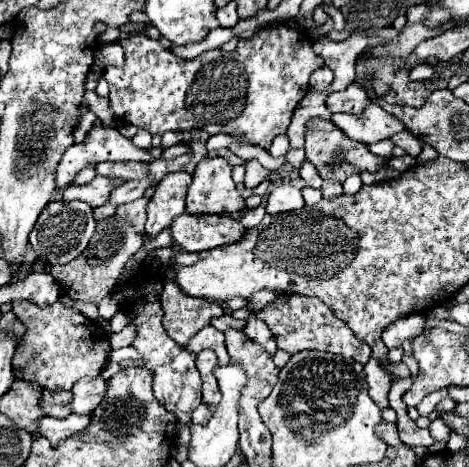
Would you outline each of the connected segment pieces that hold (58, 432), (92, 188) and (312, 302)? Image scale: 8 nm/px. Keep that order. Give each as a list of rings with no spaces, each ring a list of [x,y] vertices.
[[[70,414],[66,420],[56,420],[52,416],[46,416],[38,422],[40,426],[40,436],[46,436],[52,444],[58,444],[60,440],[66,440],[68,436],[74,436],[90,426],[90,416],[80,416],[80,414]]]
[[[96,176],[92,182],[82,184],[82,186],[68,186],[64,190],[64,198],[68,202],[72,200],[82,200],[88,202],[92,208],[104,206],[110,200],[110,194],[114,188],[118,188],[122,182],[118,178],[106,178],[106,176]]]
[[[284,294],[284,296],[286,302],[274,300],[264,310],[260,310],[260,320],[268,324],[280,350],[288,352],[290,356],[302,350],[320,350],[320,352],[340,354],[344,358],[354,358],[360,364],[368,362],[370,346],[362,344],[362,340],[352,336],[350,328],[346,328],[346,324],[342,324],[342,320],[338,320],[324,302],[300,294]]]

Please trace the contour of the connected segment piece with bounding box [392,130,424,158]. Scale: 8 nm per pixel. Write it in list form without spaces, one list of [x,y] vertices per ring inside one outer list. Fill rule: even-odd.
[[[406,130],[400,132],[398,136],[392,136],[392,142],[394,142],[396,146],[400,146],[400,148],[402,148],[408,156],[412,156],[412,158],[418,158],[420,152],[422,152],[422,146],[424,146],[418,138],[412,138]]]

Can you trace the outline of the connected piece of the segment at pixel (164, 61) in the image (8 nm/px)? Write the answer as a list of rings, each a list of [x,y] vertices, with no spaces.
[[[272,24],[254,34],[248,40],[240,40],[234,52],[222,52],[220,48],[208,50],[194,60],[180,60],[158,40],[144,34],[132,34],[120,42],[124,48],[124,66],[106,68],[106,80],[110,84],[110,108],[118,120],[142,126],[150,134],[164,134],[166,130],[202,130],[208,134],[226,132],[230,136],[242,136],[254,146],[270,150],[272,140],[278,134],[286,134],[294,108],[308,92],[310,74],[324,66],[324,60],[314,54],[310,38],[286,24]]]

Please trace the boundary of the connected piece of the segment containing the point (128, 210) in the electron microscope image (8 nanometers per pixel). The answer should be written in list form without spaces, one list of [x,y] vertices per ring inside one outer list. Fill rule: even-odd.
[[[138,198],[138,200],[134,200],[134,202],[130,202],[130,204],[122,204],[122,206],[118,206],[118,210],[116,210],[116,216],[122,220],[122,218],[126,218],[126,220],[130,220],[136,228],[138,228],[138,232],[142,232],[144,234],[144,222],[146,222],[146,204],[148,204],[148,198]]]

